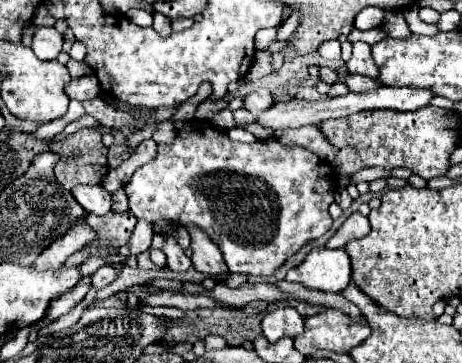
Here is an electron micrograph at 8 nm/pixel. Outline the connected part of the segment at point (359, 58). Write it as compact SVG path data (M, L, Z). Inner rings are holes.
M356 41L356 43L354 43L352 59L350 59L346 65L348 65L348 69L350 69L352 73L360 73L360 75L378 79L378 67L376 67L374 61L372 61L370 45L364 43L364 41Z

